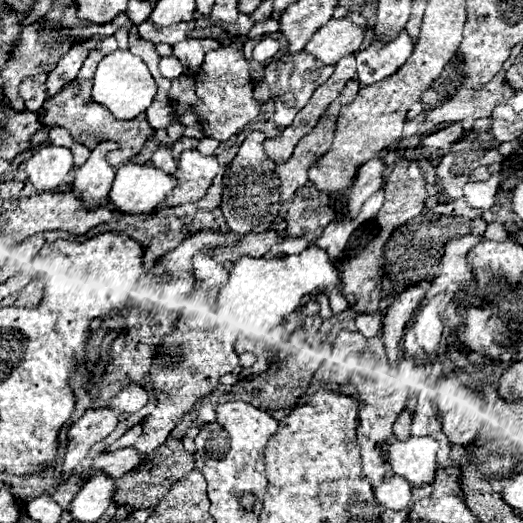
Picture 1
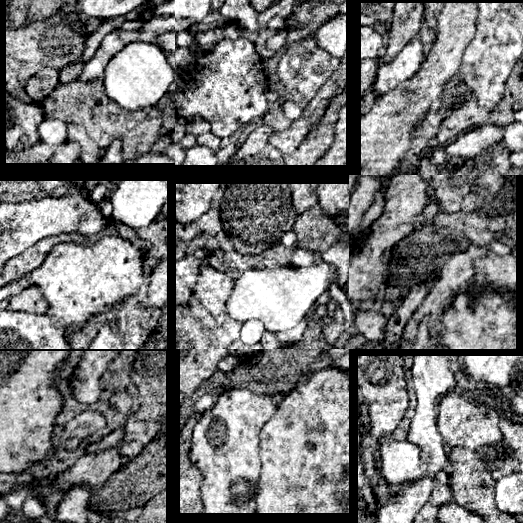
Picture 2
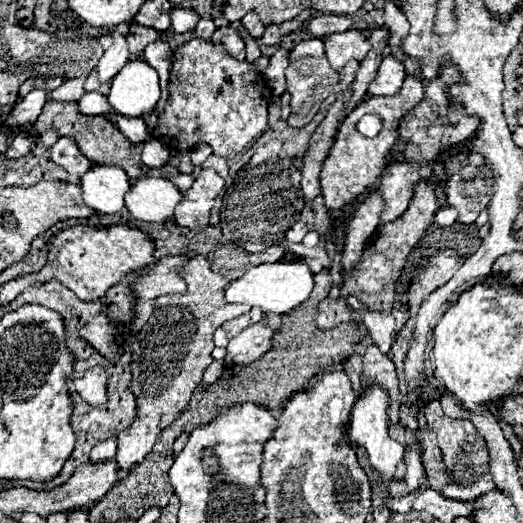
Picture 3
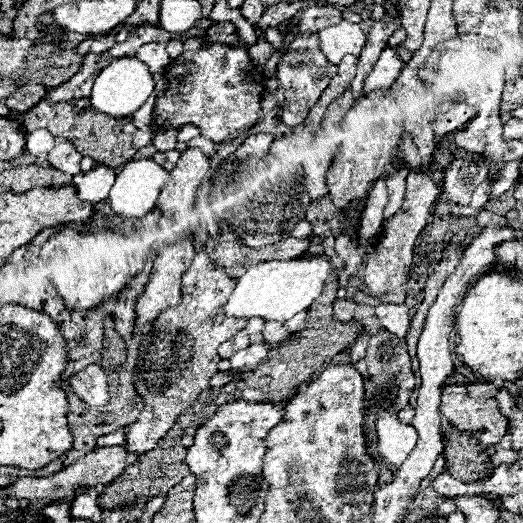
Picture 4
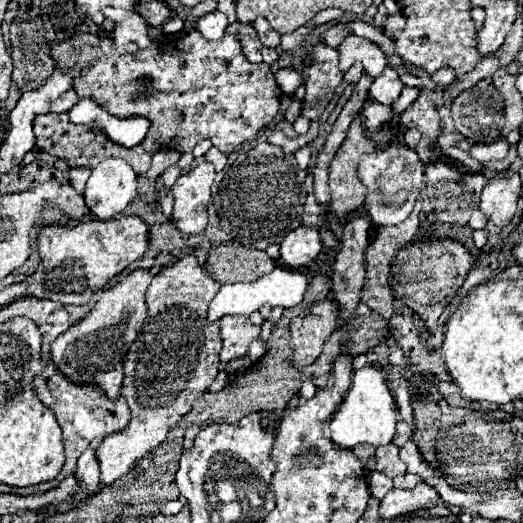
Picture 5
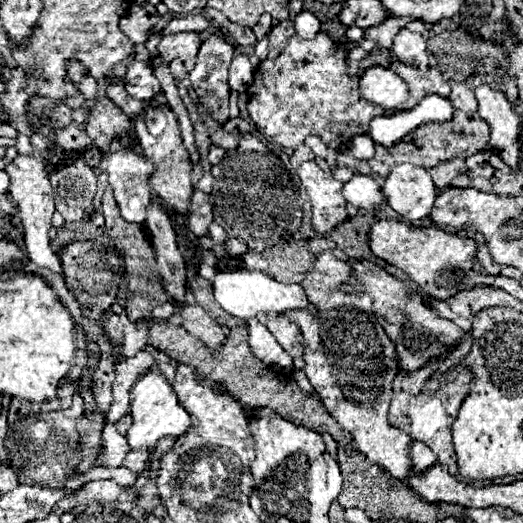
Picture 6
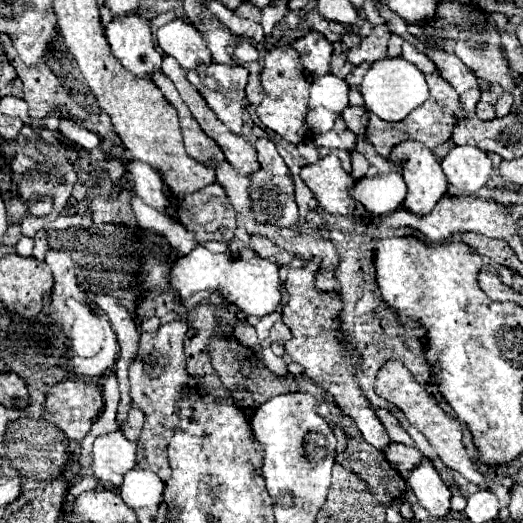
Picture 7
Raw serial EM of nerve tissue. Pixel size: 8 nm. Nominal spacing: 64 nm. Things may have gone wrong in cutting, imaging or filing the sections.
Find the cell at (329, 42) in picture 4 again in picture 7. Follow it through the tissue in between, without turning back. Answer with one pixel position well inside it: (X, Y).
(181, 41)

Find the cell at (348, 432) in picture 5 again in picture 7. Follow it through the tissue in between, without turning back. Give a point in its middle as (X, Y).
(112, 456)

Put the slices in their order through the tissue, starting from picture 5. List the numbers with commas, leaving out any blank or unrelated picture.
5, 6, 3, 4, 2, 1, 7

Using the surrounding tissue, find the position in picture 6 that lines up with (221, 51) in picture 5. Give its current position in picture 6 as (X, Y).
(300, 51)

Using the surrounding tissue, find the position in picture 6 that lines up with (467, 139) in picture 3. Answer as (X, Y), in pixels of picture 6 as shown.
(71, 139)

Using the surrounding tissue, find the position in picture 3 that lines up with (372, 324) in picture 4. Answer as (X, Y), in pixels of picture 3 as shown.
(358, 331)

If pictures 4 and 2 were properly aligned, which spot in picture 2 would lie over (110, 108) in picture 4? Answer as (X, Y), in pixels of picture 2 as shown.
(128, 97)

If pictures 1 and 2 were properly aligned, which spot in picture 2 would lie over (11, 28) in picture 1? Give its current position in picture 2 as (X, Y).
(15, 24)

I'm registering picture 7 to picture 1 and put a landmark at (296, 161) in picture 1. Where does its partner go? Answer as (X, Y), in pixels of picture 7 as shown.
(221, 167)

